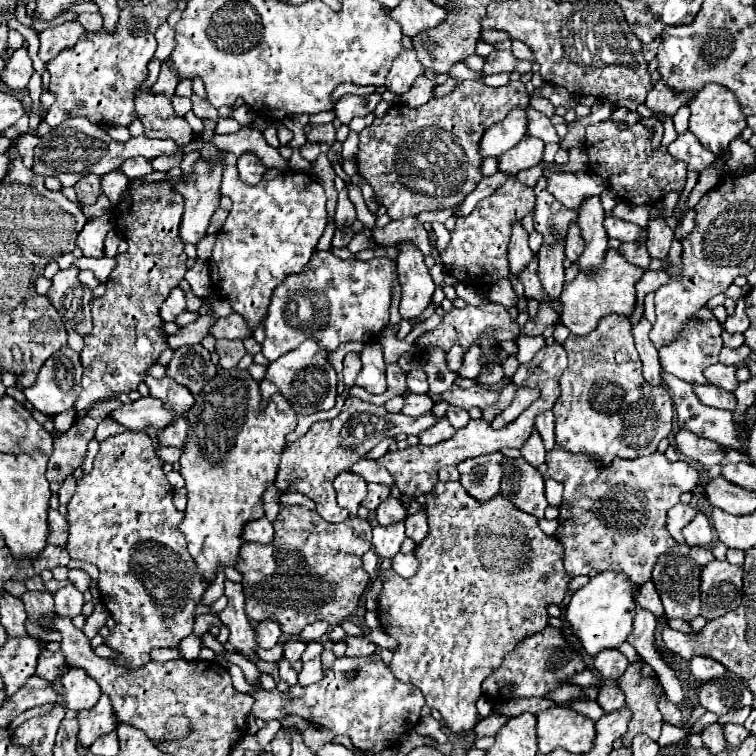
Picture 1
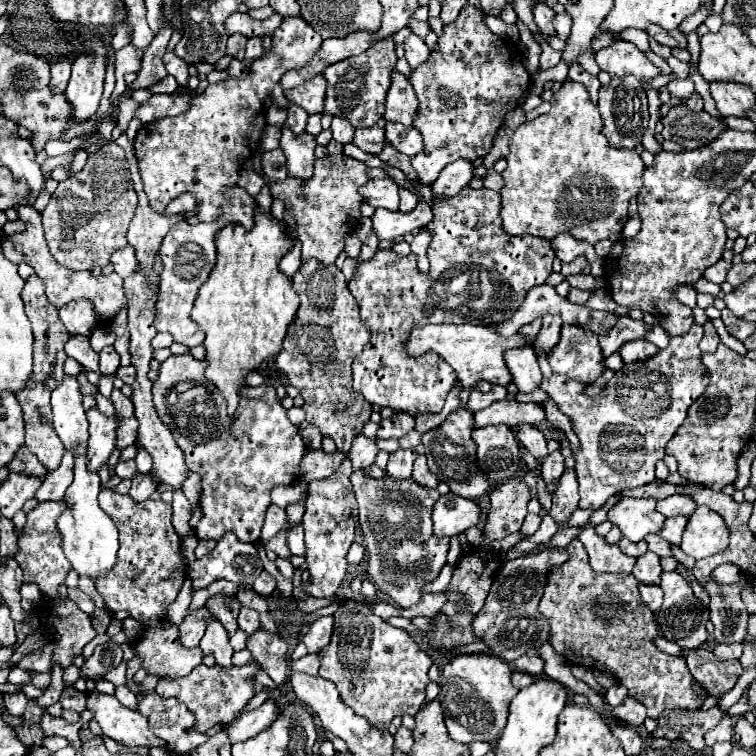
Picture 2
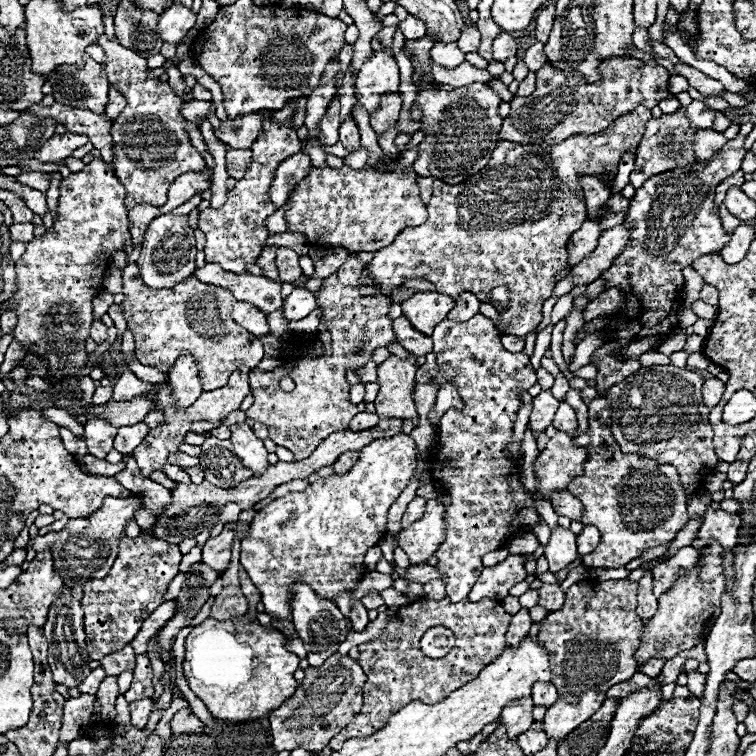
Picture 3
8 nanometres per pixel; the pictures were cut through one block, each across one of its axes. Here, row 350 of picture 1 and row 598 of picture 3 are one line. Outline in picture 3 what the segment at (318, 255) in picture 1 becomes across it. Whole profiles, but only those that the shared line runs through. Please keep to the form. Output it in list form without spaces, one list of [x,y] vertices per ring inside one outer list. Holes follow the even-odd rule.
[[[400,432],[392,438],[380,438],[370,442],[360,450],[358,462],[346,474],[334,474],[330,478],[320,478],[312,482],[304,492],[290,492],[284,498],[270,502],[266,508],[258,510],[252,524],[250,536],[242,542],[242,566],[246,568],[250,580],[262,592],[262,602],[266,614],[292,618],[288,608],[290,586],[294,582],[304,582],[312,586],[320,596],[334,600],[340,592],[350,592],[364,576],[364,554],[368,548],[376,546],[386,532],[388,508],[396,502],[400,492],[408,486],[408,480],[416,468],[416,444],[414,440]]]

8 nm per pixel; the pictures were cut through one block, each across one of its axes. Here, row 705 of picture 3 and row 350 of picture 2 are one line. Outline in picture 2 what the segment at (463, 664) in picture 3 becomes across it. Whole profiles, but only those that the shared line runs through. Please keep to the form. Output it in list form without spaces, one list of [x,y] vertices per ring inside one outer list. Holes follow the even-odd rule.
[[[464,186],[452,198],[436,198],[432,202],[434,218],[432,224],[426,224],[424,230],[432,234],[428,246],[430,272],[418,274],[416,254],[406,258],[398,256],[390,248],[382,248],[376,256],[364,264],[358,264],[354,278],[348,288],[360,306],[360,318],[370,330],[370,340],[364,346],[362,354],[356,356],[352,364],[354,390],[358,390],[370,404],[388,406],[396,412],[422,414],[422,412],[440,412],[444,408],[444,398],[456,380],[456,372],[436,352],[426,352],[424,356],[404,356],[404,340],[414,326],[424,324],[500,324],[520,308],[524,296],[538,284],[544,284],[552,272],[552,262],[556,252],[546,238],[538,236],[510,236],[502,230],[500,220],[500,196],[488,188],[474,190]]]

